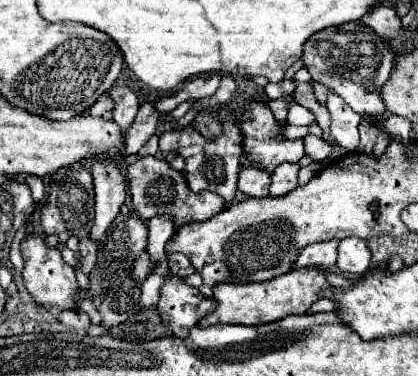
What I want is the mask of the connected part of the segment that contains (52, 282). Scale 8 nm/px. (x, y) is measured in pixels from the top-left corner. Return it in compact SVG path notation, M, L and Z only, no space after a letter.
M30 234L22 240L20 252L24 258L24 270L22 270L24 286L26 286L28 294L34 298L34 302L42 304L42 306L58 306L64 310L76 308L76 296L80 292L80 286L78 286L74 268L64 262L60 248L46 246L44 234L36 234L36 236Z

